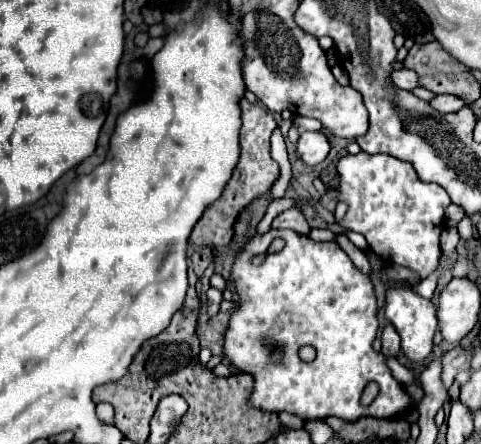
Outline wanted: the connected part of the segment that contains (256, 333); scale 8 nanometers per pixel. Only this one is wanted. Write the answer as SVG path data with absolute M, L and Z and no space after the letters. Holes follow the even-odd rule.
M269 230L263 236L253 236L247 240L235 258L231 280L241 300L231 314L225 334L225 356L241 372L255 376L251 394L251 404L255 408L267 412L287 410L301 416L303 420L323 420L327 416L339 416L343 420L355 420L361 416L393 418L411 410L411 398L391 376L385 356L377 354L371 346L379 328L373 284L367 274L361 274L353 266L337 242L313 242L309 236L299 236L293 230ZM275 238L283 238L285 248L281 252L269 254L267 248ZM257 254L265 256L265 262L259 266L251 264L251 258ZM305 344L317 350L317 358L313 362L303 362L297 354ZM371 380L379 384L379 396L369 406L363 406L361 394Z

